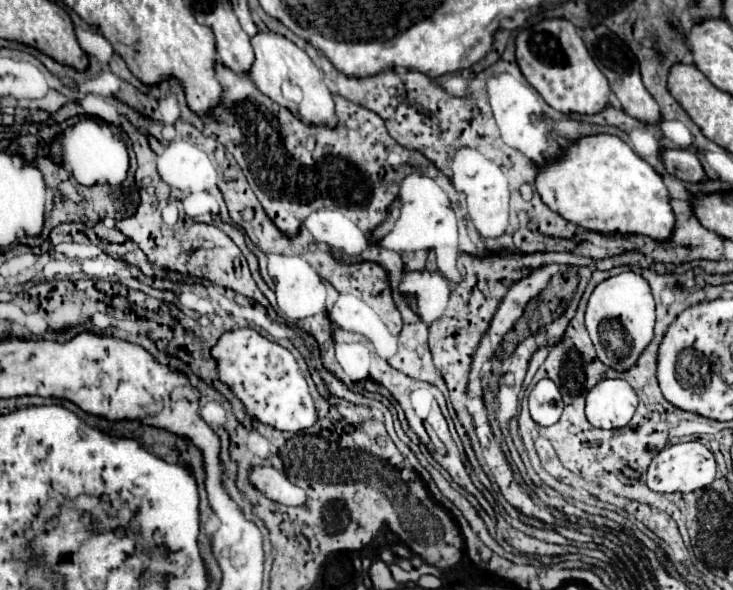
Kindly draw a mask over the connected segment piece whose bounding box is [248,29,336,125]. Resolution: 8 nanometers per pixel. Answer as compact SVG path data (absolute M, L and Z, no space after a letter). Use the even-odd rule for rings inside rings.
M260 29L254 37L250 37L250 43L254 47L256 59L248 75L264 95L268 95L278 105L284 105L286 109L290 109L308 123L336 125L332 93L322 81L322 71L312 63L312 59L300 47L296 47L284 35L264 29Z

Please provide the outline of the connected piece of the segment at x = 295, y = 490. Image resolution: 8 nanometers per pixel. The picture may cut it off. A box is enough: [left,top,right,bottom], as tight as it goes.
[250,467,306,507]

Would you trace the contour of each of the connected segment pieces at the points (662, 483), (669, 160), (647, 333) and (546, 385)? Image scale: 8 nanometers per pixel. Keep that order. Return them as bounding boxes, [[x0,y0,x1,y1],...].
[[648,441,716,493],[660,147,706,183],[584,271,654,371],[530,379,562,425]]

